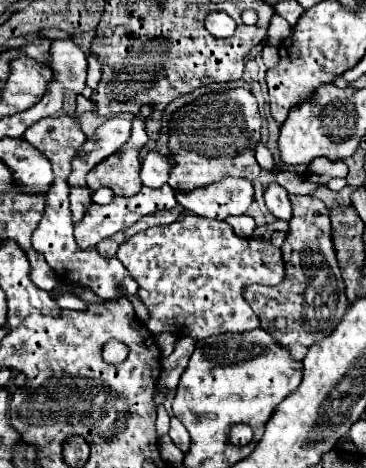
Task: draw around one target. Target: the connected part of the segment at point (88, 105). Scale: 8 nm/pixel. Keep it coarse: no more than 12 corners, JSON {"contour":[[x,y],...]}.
{"contour":[[81,94],[76,97],[75,121],[80,123],[84,112],[96,112],[96,106]]}

